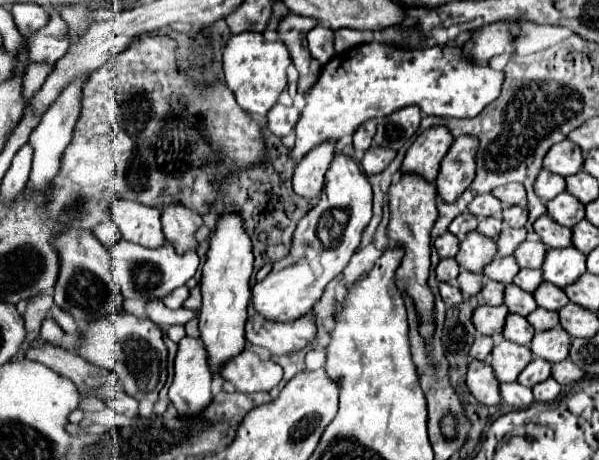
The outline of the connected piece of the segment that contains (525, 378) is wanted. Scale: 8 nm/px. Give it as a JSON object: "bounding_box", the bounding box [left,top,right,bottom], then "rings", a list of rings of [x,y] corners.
{"bounding_box":[518,357,550,387],"rings":[[[534,357],[528,365],[526,365],[526,369],[518,375],[518,383],[520,385],[524,385],[524,387],[534,387],[536,383],[540,383],[540,381],[546,381],[548,377],[550,377],[550,363],[548,361],[544,361],[544,359],[540,359],[540,357]]]}

